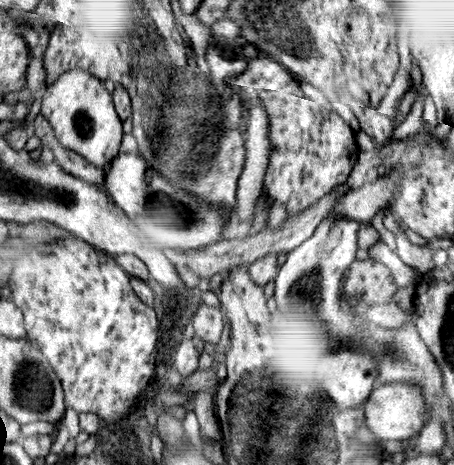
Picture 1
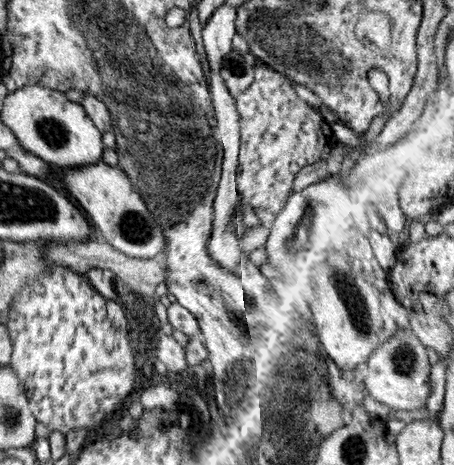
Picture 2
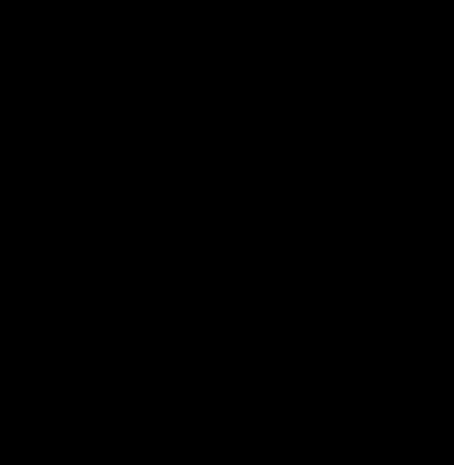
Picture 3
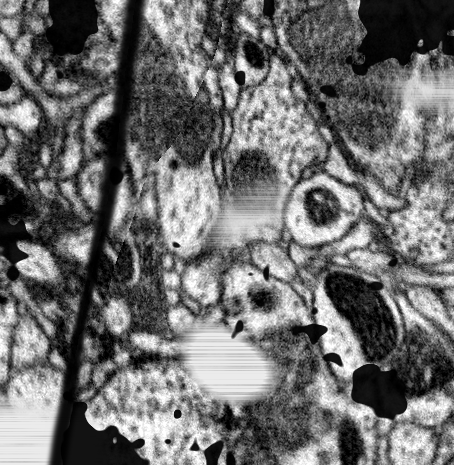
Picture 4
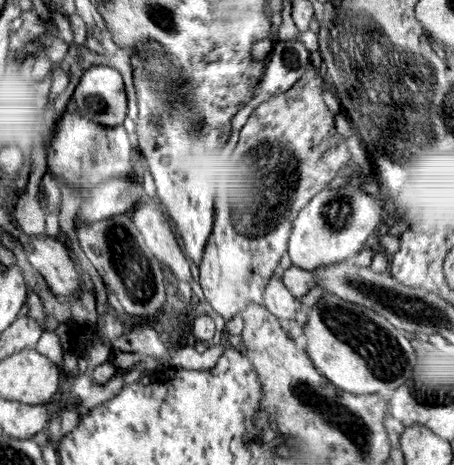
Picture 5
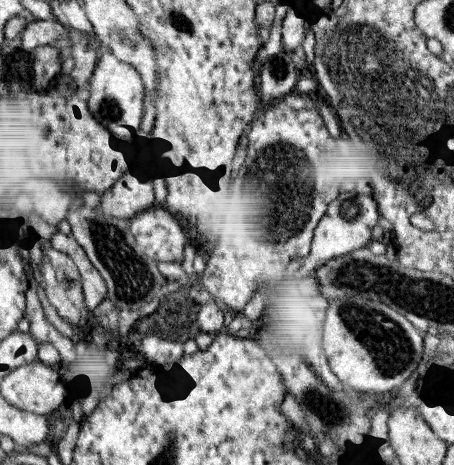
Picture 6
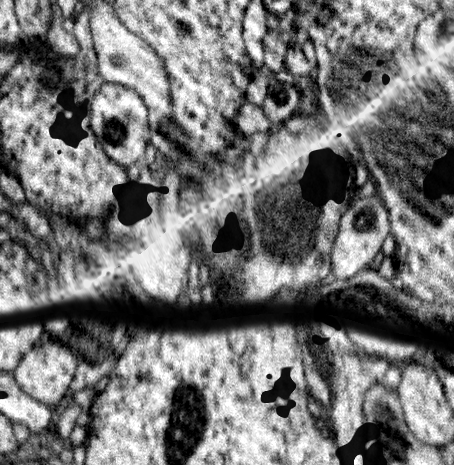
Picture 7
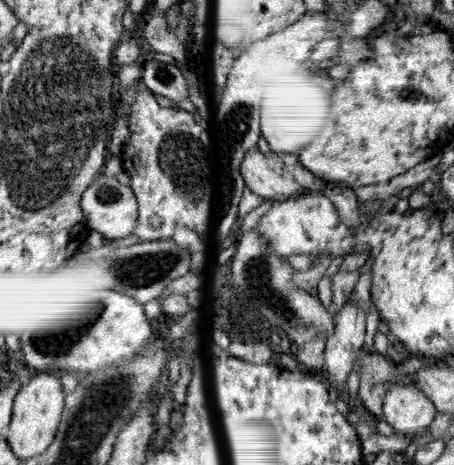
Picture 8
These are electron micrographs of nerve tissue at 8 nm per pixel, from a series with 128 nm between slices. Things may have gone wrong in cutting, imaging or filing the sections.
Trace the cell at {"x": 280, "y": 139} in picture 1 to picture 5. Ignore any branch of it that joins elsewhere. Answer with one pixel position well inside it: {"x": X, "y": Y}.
{"x": 283, "y": 157}

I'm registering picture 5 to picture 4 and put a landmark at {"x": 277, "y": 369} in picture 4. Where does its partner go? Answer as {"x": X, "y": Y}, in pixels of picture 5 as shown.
{"x": 277, "y": 384}

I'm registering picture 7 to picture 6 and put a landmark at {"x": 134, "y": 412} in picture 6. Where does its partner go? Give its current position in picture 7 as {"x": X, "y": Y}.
{"x": 143, "y": 383}

